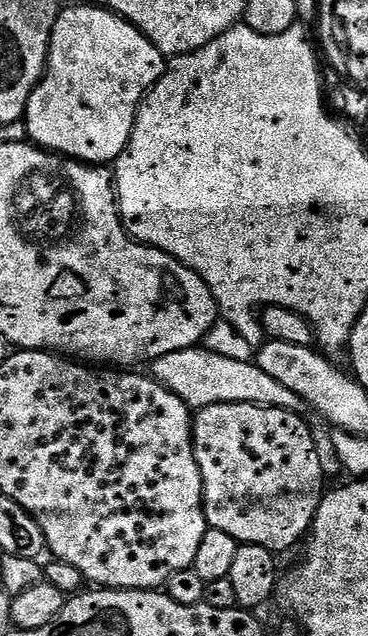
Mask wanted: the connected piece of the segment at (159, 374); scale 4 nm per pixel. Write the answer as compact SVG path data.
M205 347L181 349L161 356L152 363L152 376L164 387L168 387L174 394L197 411L209 405L220 403L248 403L249 405L269 405L293 410L294 404L299 404L299 397L292 391L285 389L272 375L264 375L257 364L234 362L222 355L210 353Z

